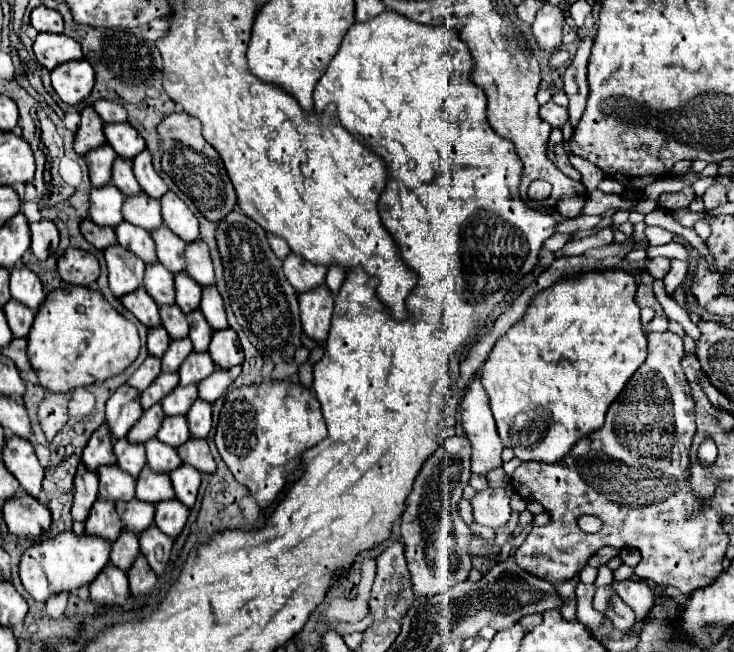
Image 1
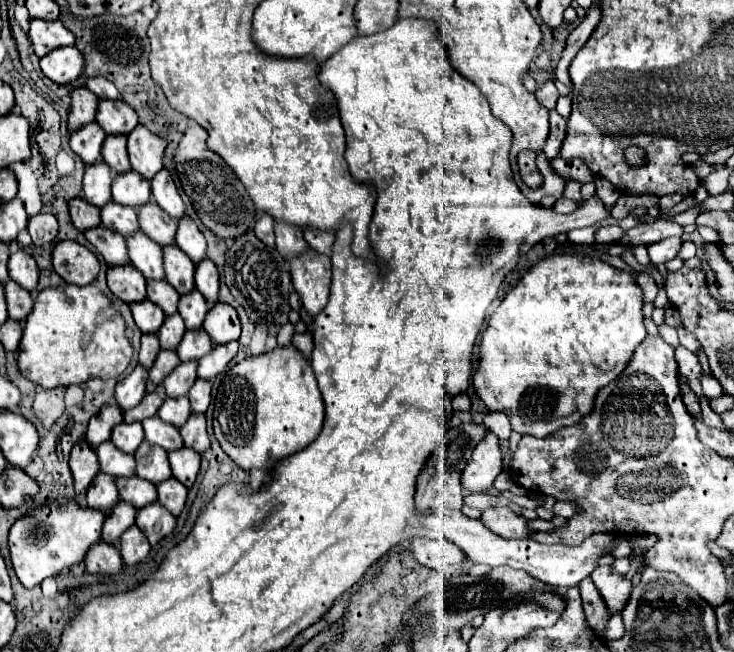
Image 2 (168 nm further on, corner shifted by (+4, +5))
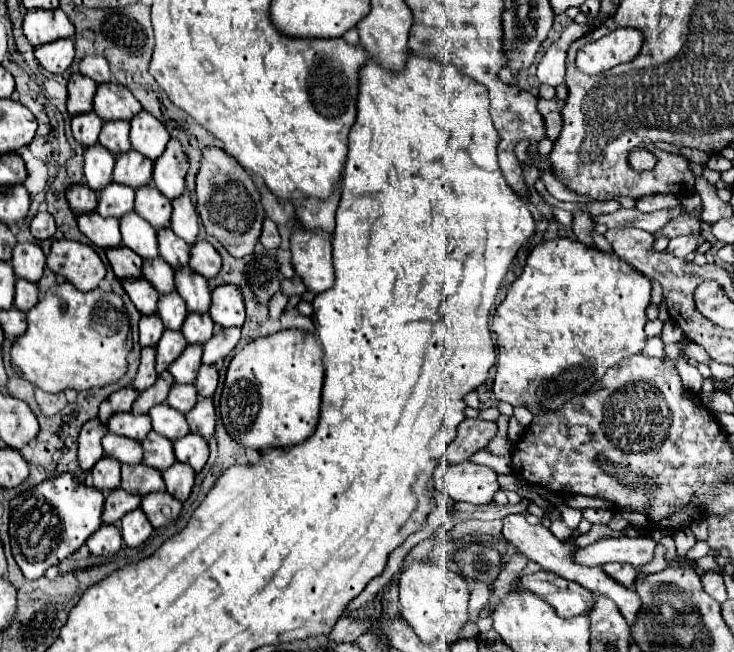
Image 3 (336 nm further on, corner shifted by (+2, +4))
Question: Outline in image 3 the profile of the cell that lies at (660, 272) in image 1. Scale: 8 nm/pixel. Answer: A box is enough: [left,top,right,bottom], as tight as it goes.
[666,234,698,258]

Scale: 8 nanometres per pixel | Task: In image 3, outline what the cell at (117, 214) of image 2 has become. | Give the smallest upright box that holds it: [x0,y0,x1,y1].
[96,182,134,218]

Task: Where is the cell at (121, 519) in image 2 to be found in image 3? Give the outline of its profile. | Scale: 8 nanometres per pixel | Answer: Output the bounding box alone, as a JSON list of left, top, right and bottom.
[102,488,142,524]

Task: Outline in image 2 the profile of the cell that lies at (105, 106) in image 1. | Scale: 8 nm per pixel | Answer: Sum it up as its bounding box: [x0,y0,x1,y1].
[86,77,120,101]

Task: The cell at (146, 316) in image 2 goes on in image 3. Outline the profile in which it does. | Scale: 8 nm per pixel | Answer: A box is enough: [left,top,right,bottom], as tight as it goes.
[122,278,160,314]

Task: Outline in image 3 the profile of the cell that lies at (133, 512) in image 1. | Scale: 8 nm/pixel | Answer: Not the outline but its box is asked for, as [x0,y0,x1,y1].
[122,462,166,496]

